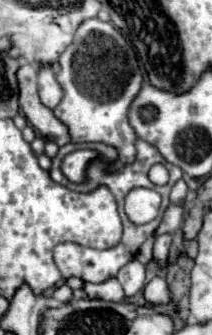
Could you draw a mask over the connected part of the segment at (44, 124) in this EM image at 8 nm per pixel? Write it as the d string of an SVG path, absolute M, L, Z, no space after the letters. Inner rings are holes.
M21 66L17 72L19 78L19 104L25 112L29 124L43 136L57 142L57 146L65 146L71 142L71 134L67 124L63 124L51 108L47 108L37 94L37 70L33 66Z

